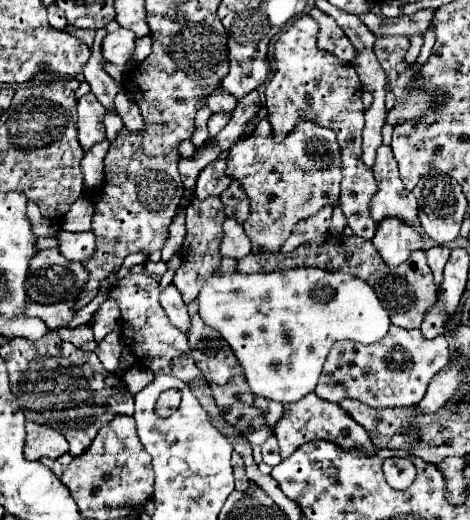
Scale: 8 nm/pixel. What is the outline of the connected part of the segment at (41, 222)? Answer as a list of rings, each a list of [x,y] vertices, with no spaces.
[[[29,203],[29,205],[27,205],[27,217],[29,217],[31,229],[33,229],[33,233],[35,233],[37,237],[53,237],[53,235],[57,235],[59,225],[53,223],[51,219],[43,217],[41,211],[39,211],[39,207],[37,207],[35,203]]]

